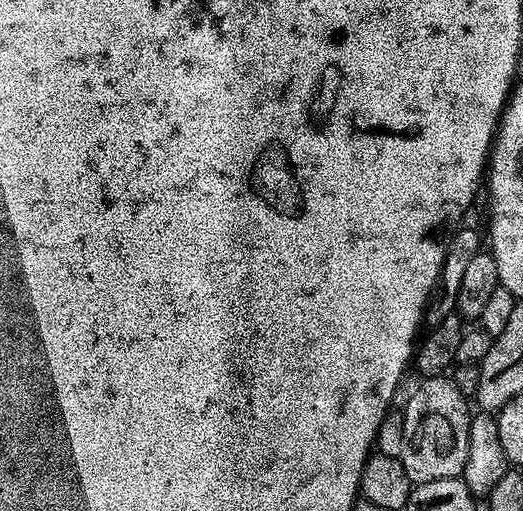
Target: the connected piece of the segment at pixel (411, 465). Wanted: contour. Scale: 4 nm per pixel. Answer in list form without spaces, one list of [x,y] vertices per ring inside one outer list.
[[[425,377],[420,383],[403,409],[403,453],[399,456],[407,478],[413,485],[459,477],[463,473],[472,417],[467,397],[457,390],[449,377]]]

